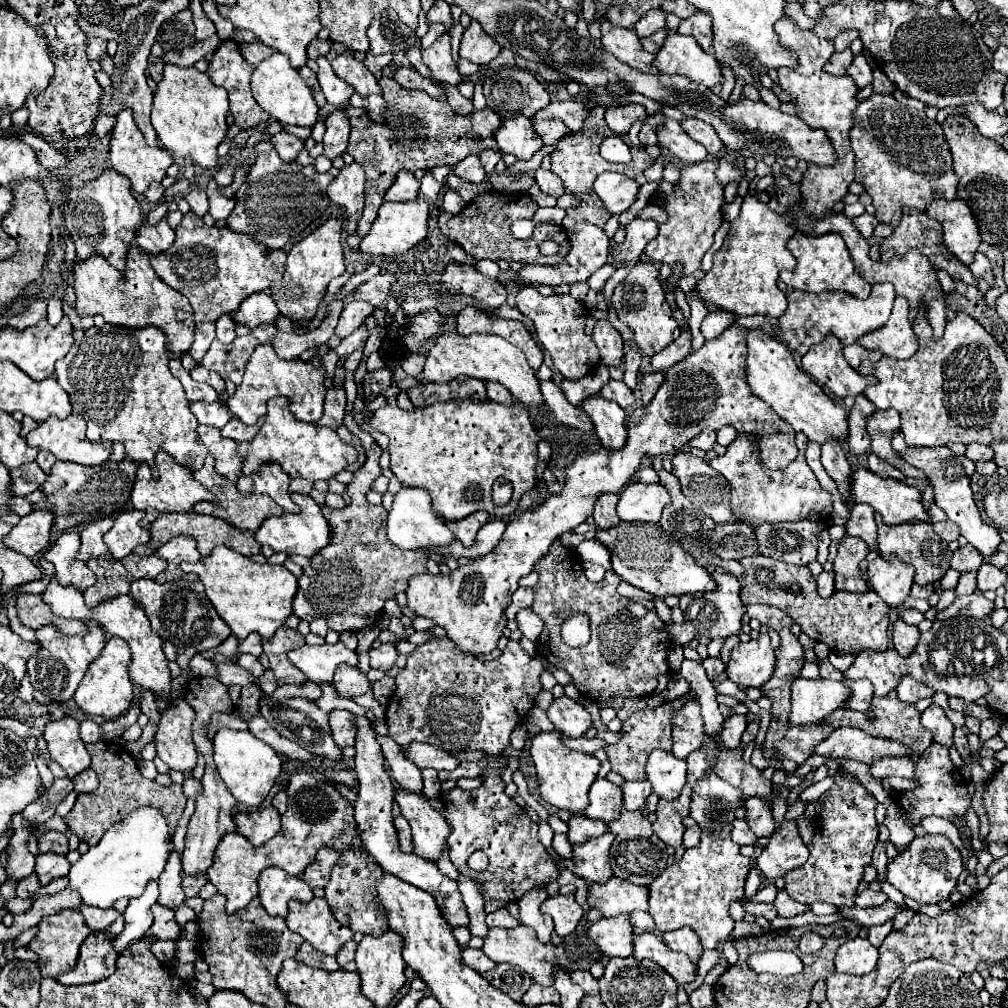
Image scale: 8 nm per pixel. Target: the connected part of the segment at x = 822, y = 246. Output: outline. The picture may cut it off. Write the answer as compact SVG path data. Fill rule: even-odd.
M796 233L786 247L796 259L794 271L782 271L780 281L786 285L800 289L800 291L810 291L810 293L822 293L822 291L844 291L848 295L854 295L858 299L866 299L870 295L870 285L856 273L856 267L850 259L850 253L844 245L844 239L836 233L820 235L820 237L806 237L802 233Z

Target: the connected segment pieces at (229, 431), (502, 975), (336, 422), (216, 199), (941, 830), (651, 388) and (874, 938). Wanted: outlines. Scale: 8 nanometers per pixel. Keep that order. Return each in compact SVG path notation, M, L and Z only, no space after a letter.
M232 417L232 419L220 429L220 433L222 433L224 437L228 437L228 439L234 439L234 441L248 441L248 443L250 443L250 441L256 437L260 425L262 425L262 419L260 419L256 425L244 425L240 419Z
M498 963L492 971L484 973L484 979L488 979L488 983L492 987L510 995L514 1001L520 1001L522 995L532 985L532 979L528 977L528 973L524 973L516 965L508 965L508 963Z
M342 387L328 389L326 403L324 403L324 415L322 415L322 419L316 425L338 429L342 425L342 419L344 419L344 407L346 407L344 389Z
M214 183L208 185L206 193L208 193L208 203L210 203L208 213L210 213L214 219L226 219L226 217L232 213L232 209L234 209L235 200L222 197L222 195L218 193L218 187L216 187Z
M926 817L926 819L922 819L922 829L928 831L928 833L932 833L932 835L944 835L946 839L950 839L950 843L954 843L954 845L958 847L958 851L962 853L964 860L968 860L972 855L974 855L974 851L966 849L966 845L962 843L960 833L958 833L958 827L954 827L948 819Z
M654 371L654 373L648 373L642 377L642 385L640 385L640 395L642 395L642 403L648 405L650 399L654 397L654 393L658 391L658 387L662 385L664 381L664 373L660 371Z
M888 921L886 925L882 927L870 927L868 929L868 941L874 945L874 947L880 947L882 941L886 939L886 935L892 931L892 921Z

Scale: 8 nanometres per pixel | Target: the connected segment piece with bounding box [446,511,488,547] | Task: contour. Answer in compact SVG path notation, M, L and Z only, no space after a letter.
M476 511L470 517L464 517L460 521L446 521L448 529L454 533L454 537L464 545L464 547L472 547L478 529L488 521L488 513L484 511Z

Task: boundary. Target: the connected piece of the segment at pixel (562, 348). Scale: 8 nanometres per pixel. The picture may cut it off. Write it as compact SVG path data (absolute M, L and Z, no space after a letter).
M526 285L516 295L516 307L520 309L520 313L524 313L526 317L530 317L534 321L540 343L552 355L554 367L566 379L580 379L580 377L584 377L586 373L590 373L598 365L600 353L598 353L594 341L584 333L588 311L586 311L586 307L584 307L582 301L576 301L570 295L542 297L536 291L536 287Z

